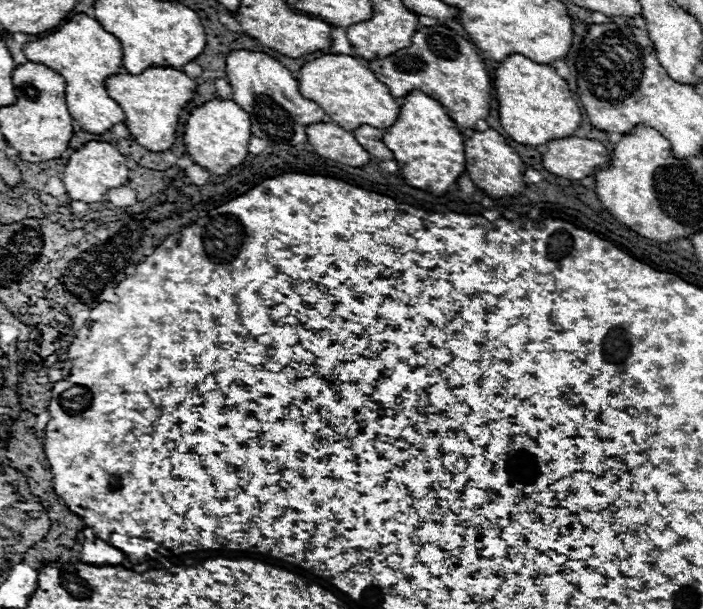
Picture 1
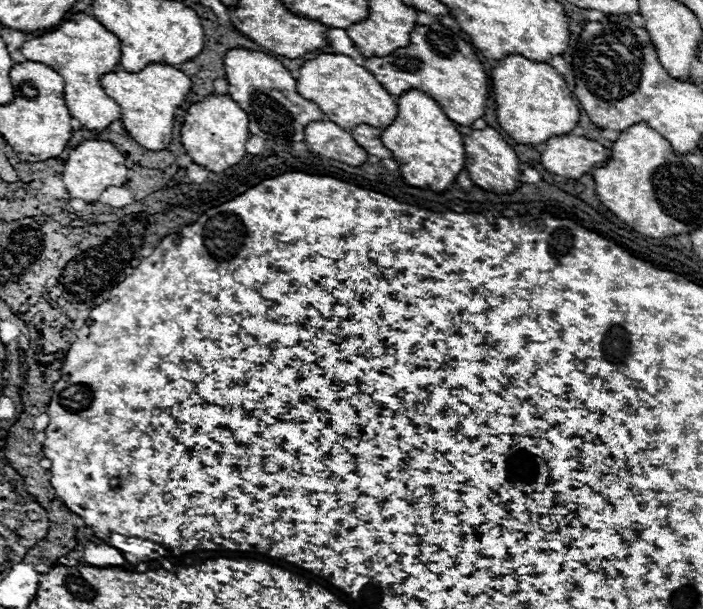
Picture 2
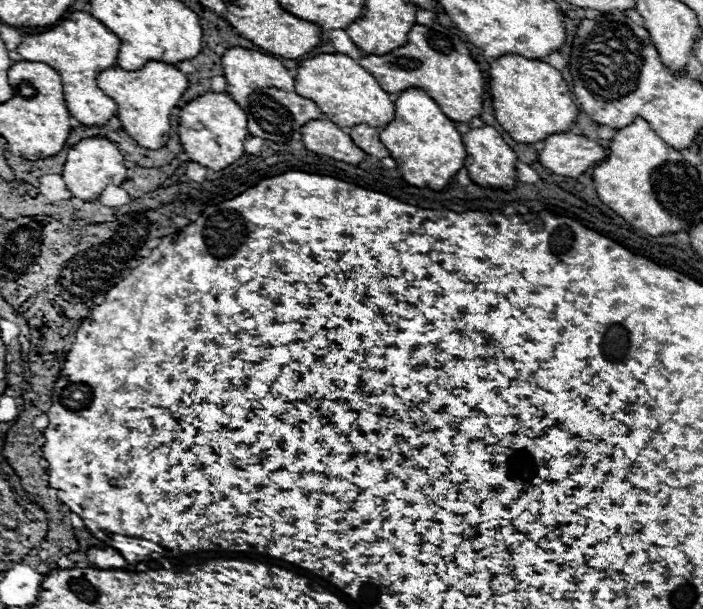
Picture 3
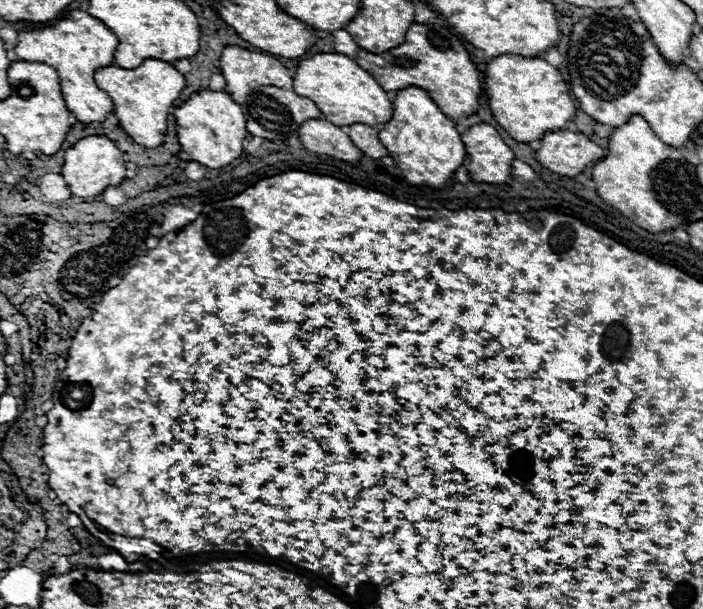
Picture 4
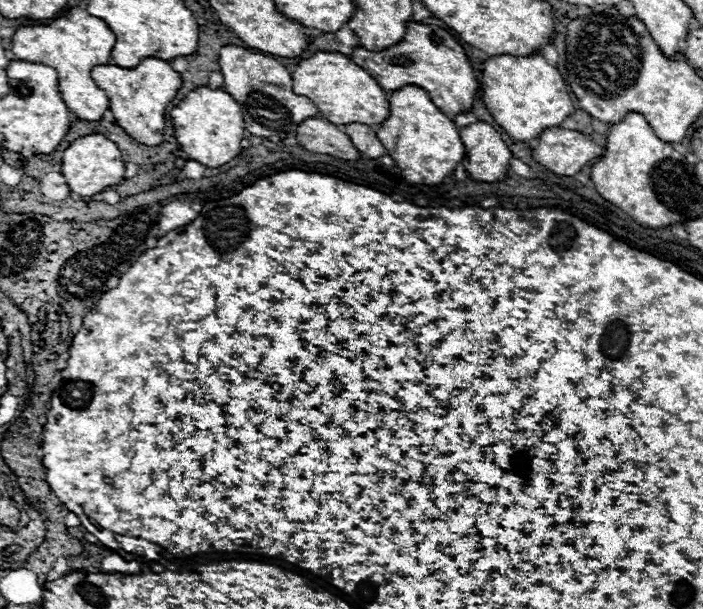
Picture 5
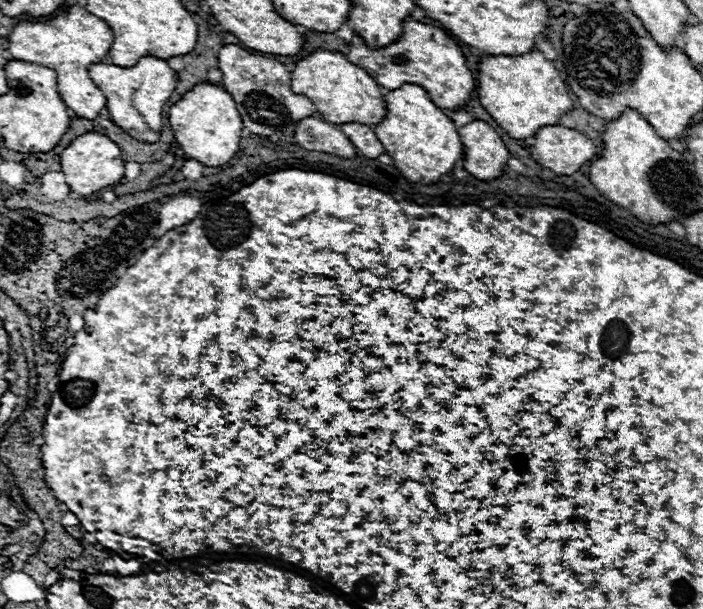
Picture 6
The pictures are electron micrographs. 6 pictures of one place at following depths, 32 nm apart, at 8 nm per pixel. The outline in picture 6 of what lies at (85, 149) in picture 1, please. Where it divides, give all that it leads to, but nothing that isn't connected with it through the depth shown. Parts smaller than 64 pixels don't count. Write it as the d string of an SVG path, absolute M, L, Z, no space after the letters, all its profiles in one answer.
M90 132L84 136L78 136L70 142L70 146L62 152L62 172L66 176L66 182L72 192L80 196L90 196L94 192L104 190L106 186L118 184L124 178L124 160L122 152L116 142L106 138L104 134Z

